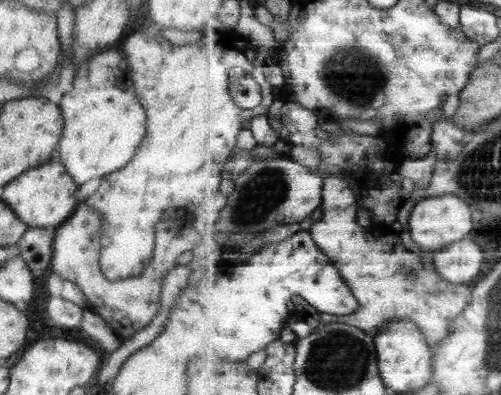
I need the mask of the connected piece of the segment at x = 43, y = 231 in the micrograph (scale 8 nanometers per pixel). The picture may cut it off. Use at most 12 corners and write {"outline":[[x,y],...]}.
{"outline":[[29,227],[17,243],[35,278],[51,268],[56,230]]}

